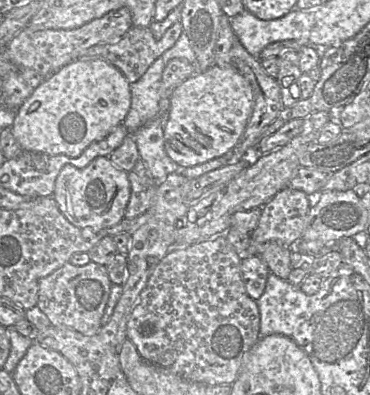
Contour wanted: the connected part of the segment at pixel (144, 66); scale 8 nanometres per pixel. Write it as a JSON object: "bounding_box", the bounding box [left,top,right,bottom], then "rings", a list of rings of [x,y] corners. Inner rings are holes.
{"bounding_box":[76,22,183,83],"rings":[[[176,22],[164,35],[157,39],[153,36],[150,27],[140,27],[133,25],[116,44],[97,44],[82,50],[77,55],[76,60],[85,59],[103,59],[116,66],[133,83],[143,76],[150,65],[160,57],[165,51],[174,46],[176,41],[183,33],[183,27],[180,22]]]}

